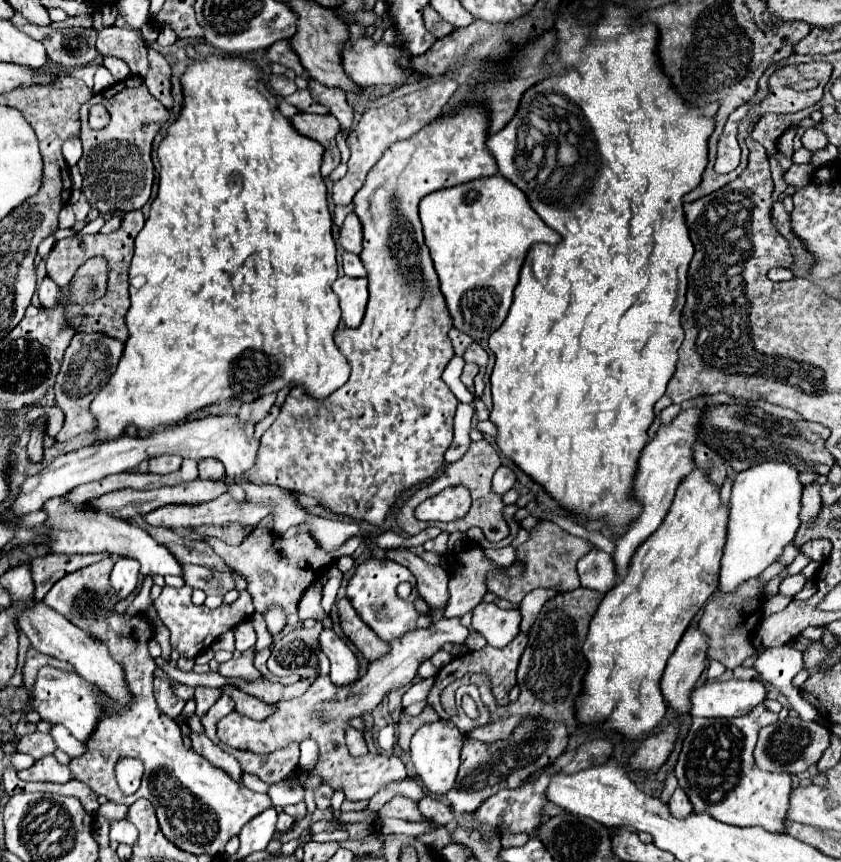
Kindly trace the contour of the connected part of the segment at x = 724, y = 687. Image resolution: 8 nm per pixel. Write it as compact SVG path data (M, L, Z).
M714 681L692 691L694 717L740 717L750 713L766 699L766 687L752 681Z

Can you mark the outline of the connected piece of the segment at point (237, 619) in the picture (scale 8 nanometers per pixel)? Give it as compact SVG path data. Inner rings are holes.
M188 585L176 589L176 587L164 587L160 597L154 601L154 607L162 619L162 623L170 629L172 637L172 647L176 647L180 651L182 657L194 659L200 651L208 649L214 639L222 633L226 633L228 629L234 629L238 623L242 623L244 619L250 619L250 615L254 613L254 605L250 601L250 593L242 591L238 601L232 605L220 605L218 609L208 609L206 605L194 605L192 603L192 589Z

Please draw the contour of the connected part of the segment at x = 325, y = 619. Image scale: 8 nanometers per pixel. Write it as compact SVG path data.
M316 581L314 585L310 585L298 605L298 615L302 621L306 619L314 619L314 621L320 621L324 629L332 629L332 619L330 615L322 609L320 605L320 599L322 599L322 585L320 581Z

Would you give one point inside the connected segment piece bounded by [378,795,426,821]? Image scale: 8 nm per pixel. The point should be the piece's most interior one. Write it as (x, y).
(402, 807)

